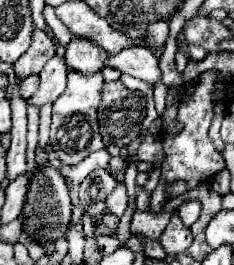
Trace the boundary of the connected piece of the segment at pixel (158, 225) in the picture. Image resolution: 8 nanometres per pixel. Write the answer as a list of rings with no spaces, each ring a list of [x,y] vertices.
[[[136,211],[132,219],[131,232],[132,234],[138,232],[152,240],[158,240],[170,221],[170,214],[172,212],[152,214]]]

